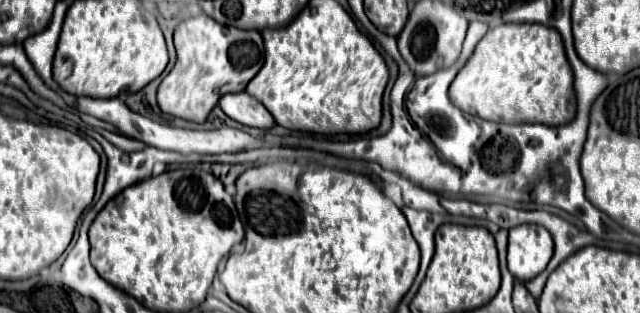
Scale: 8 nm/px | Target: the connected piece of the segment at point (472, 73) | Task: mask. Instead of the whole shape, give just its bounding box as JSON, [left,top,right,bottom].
[450,23,576,125]

